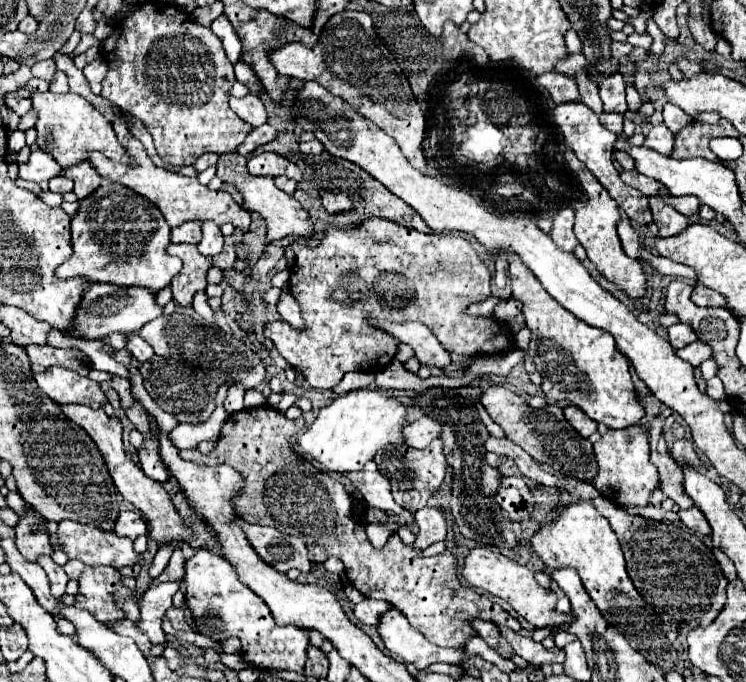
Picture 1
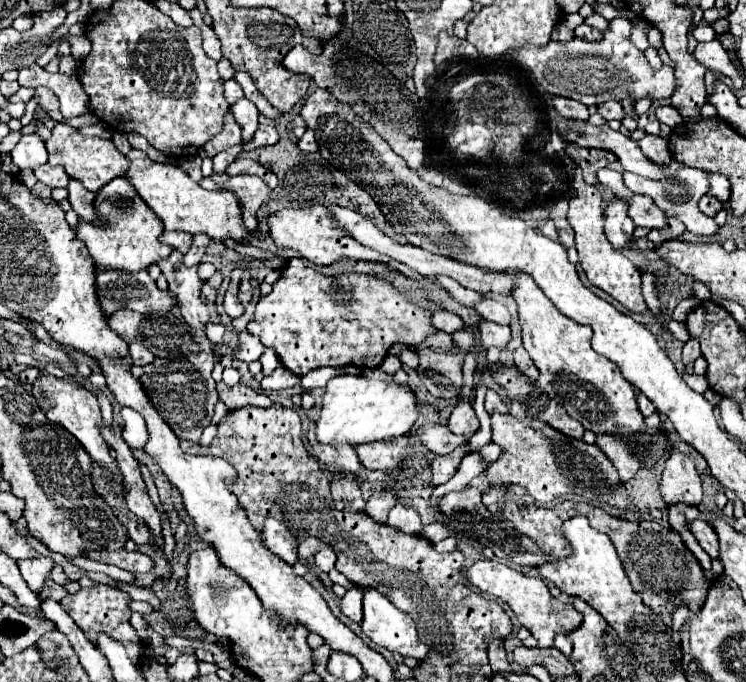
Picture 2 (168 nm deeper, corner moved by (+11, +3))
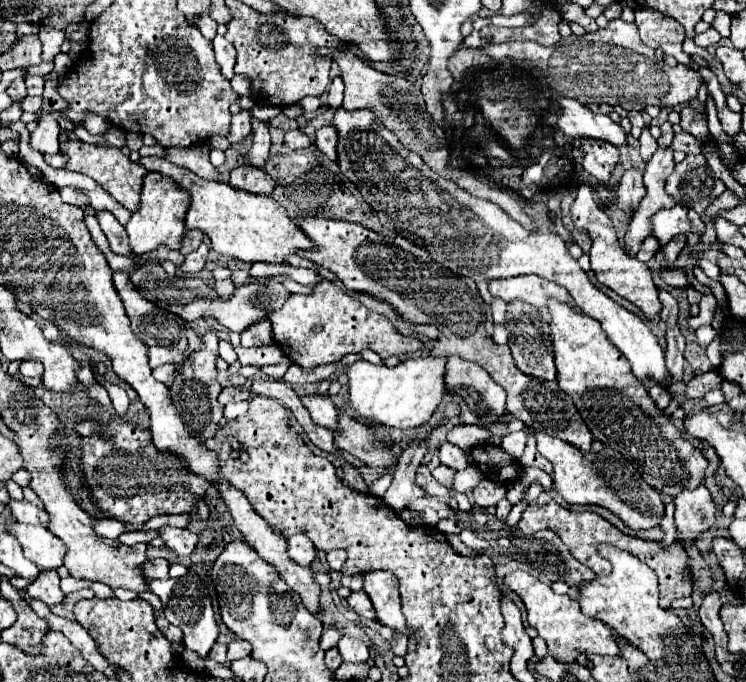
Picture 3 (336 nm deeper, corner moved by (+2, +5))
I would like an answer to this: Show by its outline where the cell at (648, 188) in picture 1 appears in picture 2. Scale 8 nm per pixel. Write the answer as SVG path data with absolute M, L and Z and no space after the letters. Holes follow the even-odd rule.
M684 167L680 171L680 181L676 177L668 177L668 179L660 179L660 181L652 181L652 179L644 179L636 173L622 173L624 177L624 185L630 189L630 191L636 191L640 195L648 195L650 199L654 199L654 203L664 209L664 213L668 217L676 217L678 221L682 221L686 225L686 229L690 233L696 233L696 235L712 235L718 231L718 225L714 223L712 217L706 217L700 209L698 209L698 201L700 197L708 191L708 179L706 179L706 173L700 171L700 169L692 169L692 167Z

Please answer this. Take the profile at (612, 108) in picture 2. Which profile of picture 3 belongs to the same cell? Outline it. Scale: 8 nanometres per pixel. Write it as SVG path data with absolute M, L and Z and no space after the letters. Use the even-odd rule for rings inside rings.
M629 111L629 121L631 121L631 125L633 125L631 135L633 135L635 139L639 139L641 131L643 131L643 127L645 127L645 121L643 121L641 113L637 113L637 111Z

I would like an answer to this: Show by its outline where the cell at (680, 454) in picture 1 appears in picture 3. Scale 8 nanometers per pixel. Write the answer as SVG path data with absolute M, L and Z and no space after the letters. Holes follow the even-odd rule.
M697 487L695 491L683 491L675 497L675 541L679 541L683 547L685 543L695 543L697 539L701 539L701 535L713 525L715 521L715 505L711 499L711 493L707 487Z

